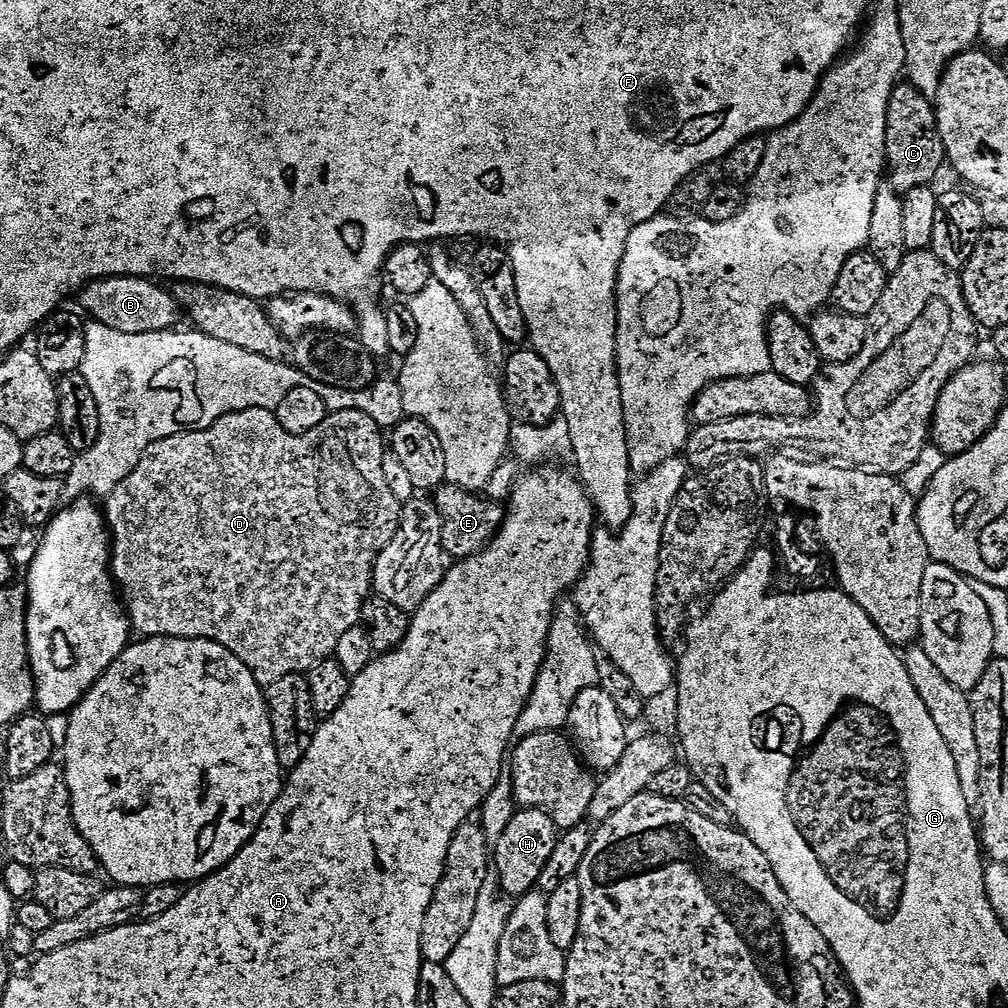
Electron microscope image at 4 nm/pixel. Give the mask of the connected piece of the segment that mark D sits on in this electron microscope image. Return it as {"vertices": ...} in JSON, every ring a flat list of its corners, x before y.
{"vertices":[[251,408,250,410,226,414,220,418,218,422,214,422,214,426,210,426,206,430,174,434,170,438,162,438,158,442,151,444,142,454,142,458,137,462,134,471,131,472,114,491,107,493,106,496,106,500,108,500,108,508,106,504,108,531,114,541,112,546,112,575,118,585,119,591,122,593,122,600,126,605,128,618,132,622,133,629,144,638,149,636,169,636,170,638,202,638,203,640,218,642,222,646,226,646,226,650,230,650,238,658,242,658,242,662,246,662,246,666,254,674,254,678,261,686,278,682,278,678,286,678,295,672,307,674,312,668,322,663,323,660,329,659,329,657,335,653,342,634,346,634,346,630,355,628,361,623,364,604,374,592,372,575,374,574,375,563,378,562,379,555,382,554,383,548,391,542,396,531,400,528,402,502,398,498,394,498,394,490,390,490,390,485,386,482,386,470,384,469,385,451,385,433,379,425,376,424,374,418,368,417,366,413,360,412,357,409,333,411,326,416,321,425,314,427,308,433,290,434,289,430,284,430,279,424,279,418,273,409]]}

